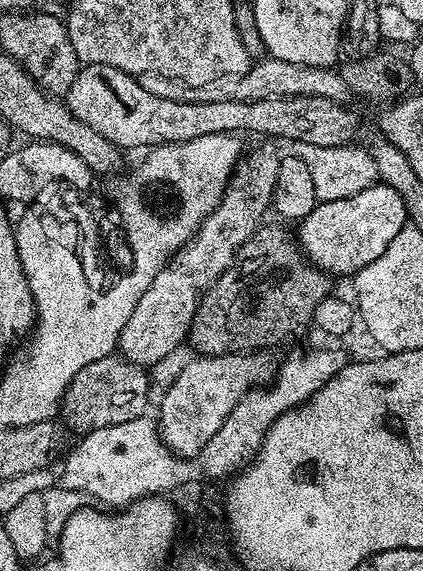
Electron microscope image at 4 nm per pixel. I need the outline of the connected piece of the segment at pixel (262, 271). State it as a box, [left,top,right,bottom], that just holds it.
[188,225,331,355]

